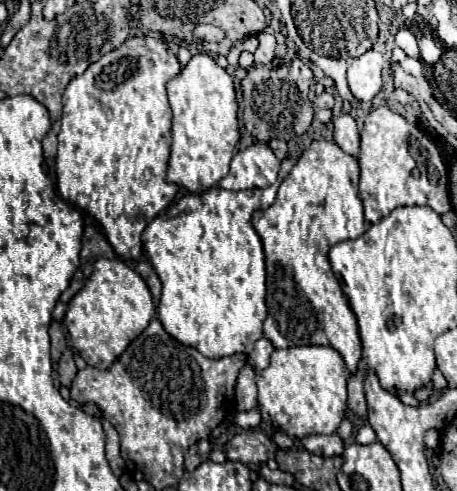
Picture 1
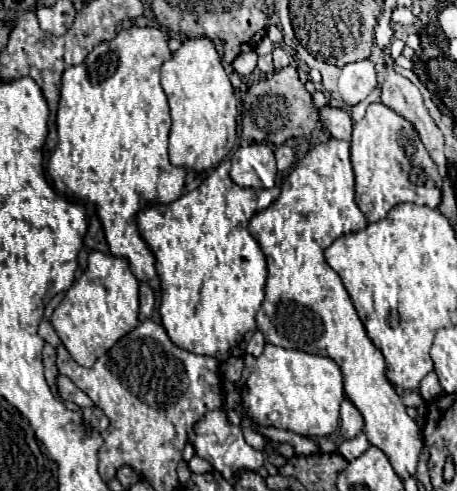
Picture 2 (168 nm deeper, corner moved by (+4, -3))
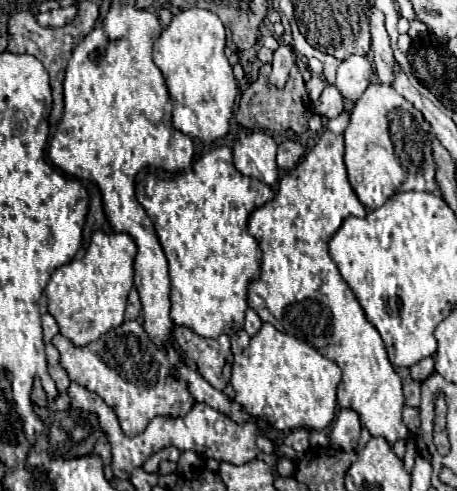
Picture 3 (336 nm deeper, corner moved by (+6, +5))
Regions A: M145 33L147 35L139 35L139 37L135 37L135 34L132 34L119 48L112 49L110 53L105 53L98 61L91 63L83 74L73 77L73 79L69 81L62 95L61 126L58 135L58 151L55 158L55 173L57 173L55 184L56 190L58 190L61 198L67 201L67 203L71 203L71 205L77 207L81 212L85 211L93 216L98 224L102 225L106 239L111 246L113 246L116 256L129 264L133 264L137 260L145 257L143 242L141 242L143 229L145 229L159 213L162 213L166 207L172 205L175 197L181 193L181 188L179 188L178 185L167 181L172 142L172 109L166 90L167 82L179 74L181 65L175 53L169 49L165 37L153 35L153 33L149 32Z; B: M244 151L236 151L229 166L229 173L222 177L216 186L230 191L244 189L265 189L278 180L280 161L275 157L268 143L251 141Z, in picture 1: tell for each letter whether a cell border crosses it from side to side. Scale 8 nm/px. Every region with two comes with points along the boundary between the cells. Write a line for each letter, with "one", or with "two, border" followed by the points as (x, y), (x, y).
A: one
B: one

